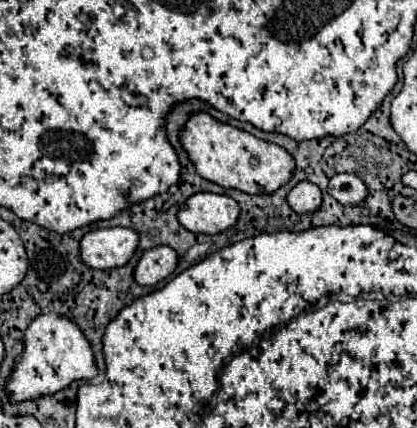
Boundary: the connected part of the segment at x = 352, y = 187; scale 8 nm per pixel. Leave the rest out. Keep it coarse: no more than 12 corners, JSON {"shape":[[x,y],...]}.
{"shape":[[354,173],[330,179],[328,193],[342,205],[360,205],[368,189]]}

